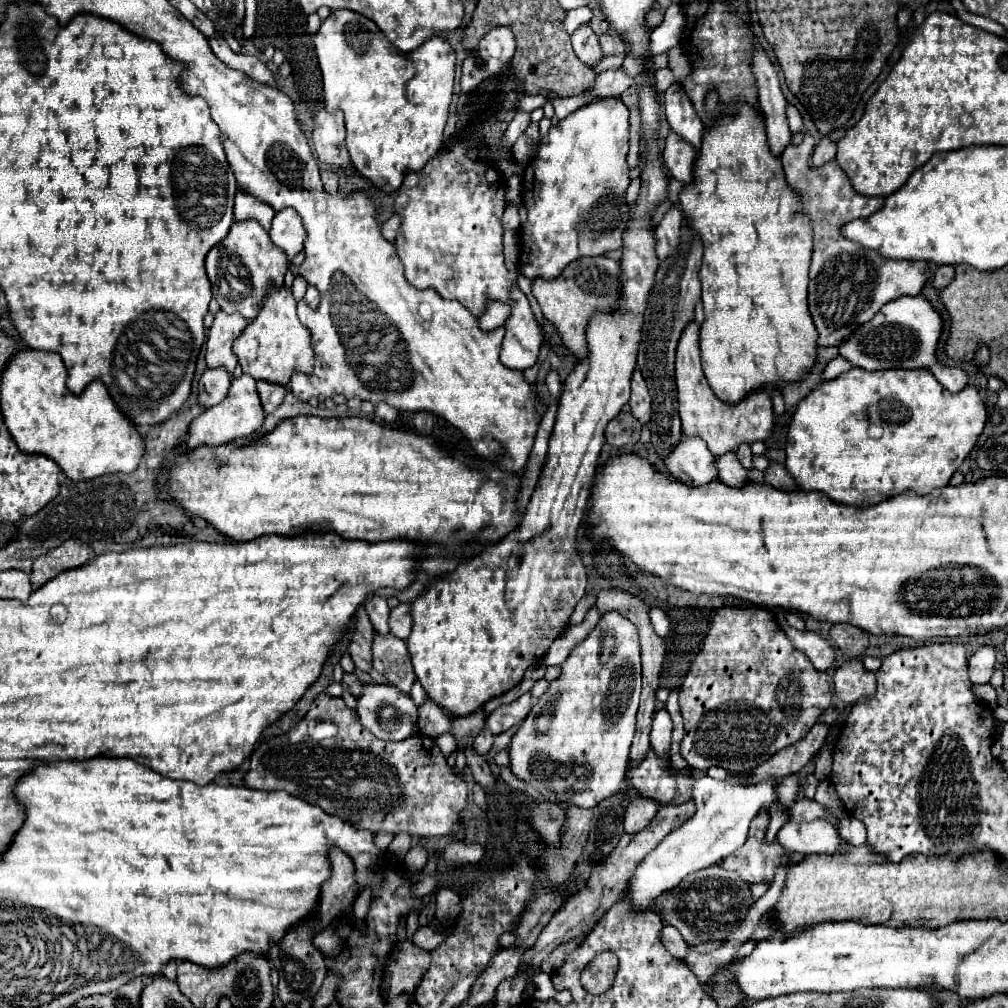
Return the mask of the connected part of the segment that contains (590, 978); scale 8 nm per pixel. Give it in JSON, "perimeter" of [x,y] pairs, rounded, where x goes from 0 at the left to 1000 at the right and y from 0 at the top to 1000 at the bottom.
{"perimeter":[[[593,945],[577,963],[577,979],[587,985],[595,987],[607,979],[611,969],[611,947],[609,945]]]}

